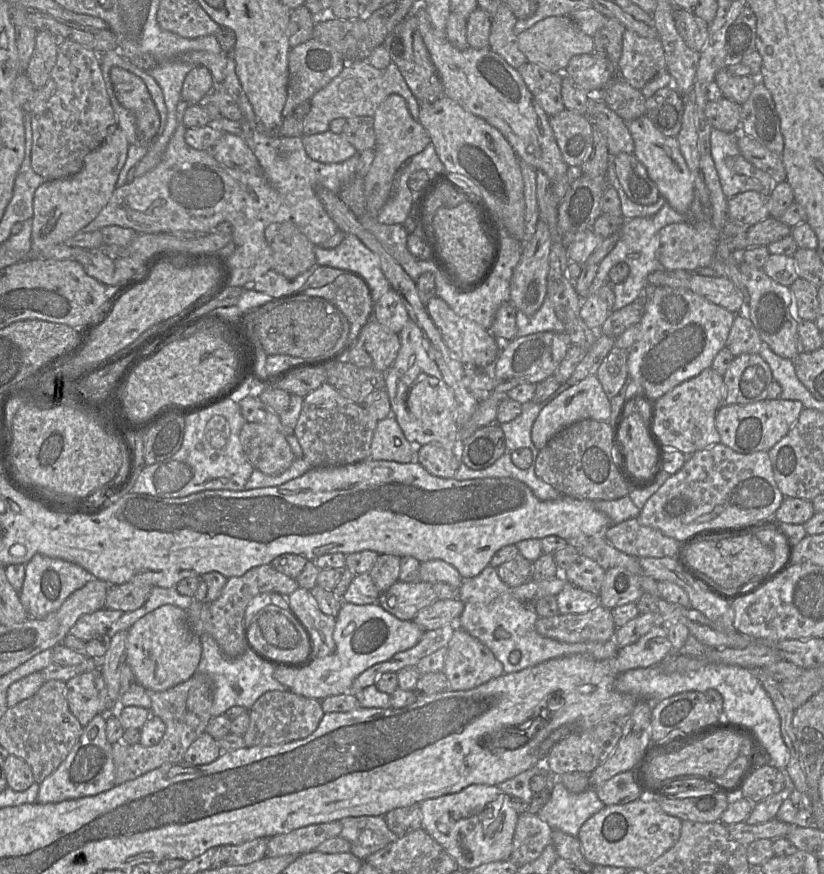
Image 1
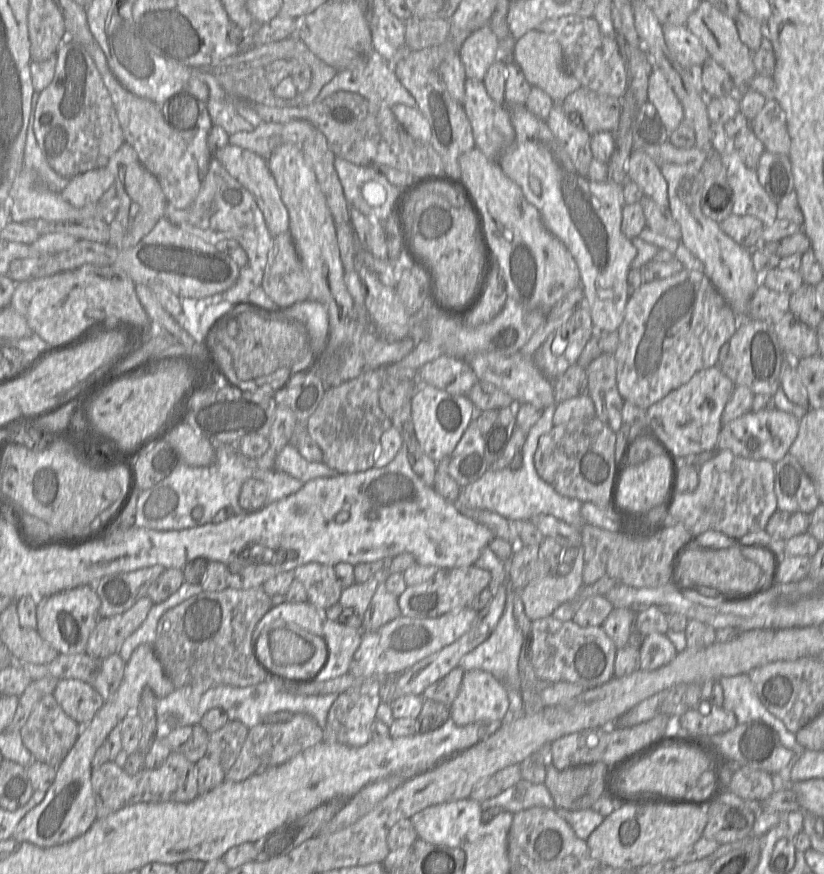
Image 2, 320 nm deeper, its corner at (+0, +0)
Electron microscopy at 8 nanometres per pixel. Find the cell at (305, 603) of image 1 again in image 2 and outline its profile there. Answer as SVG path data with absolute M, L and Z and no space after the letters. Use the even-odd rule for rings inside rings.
M328 618L323 621L324 640L328 647L328 660L317 681L327 681L348 673L354 653L360 646L362 631L336 623Z

